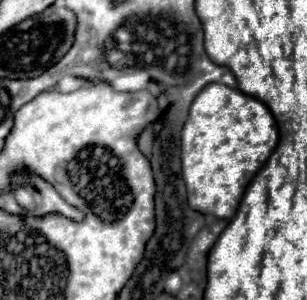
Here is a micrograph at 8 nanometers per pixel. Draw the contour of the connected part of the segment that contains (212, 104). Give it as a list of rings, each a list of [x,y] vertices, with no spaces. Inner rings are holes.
[[[224,83],[206,85],[194,99],[188,121],[182,129],[182,177],[188,191],[188,205],[204,215],[210,213],[220,219],[232,219],[246,191],[246,185],[260,171],[262,161],[270,157],[276,143],[278,143],[276,121],[262,101],[242,95],[242,91],[232,89]]]

